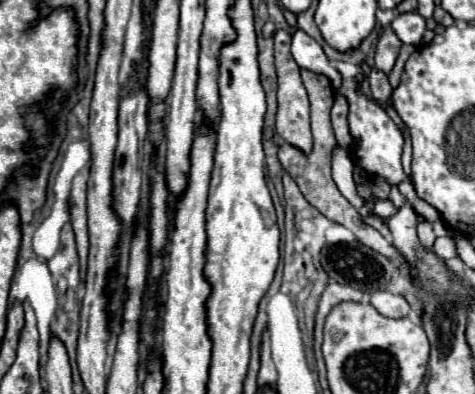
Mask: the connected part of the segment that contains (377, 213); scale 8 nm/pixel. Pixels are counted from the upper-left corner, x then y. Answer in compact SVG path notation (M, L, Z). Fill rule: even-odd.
M378 201L372 209L374 217L392 217L396 213L396 207L392 205L392 201Z

